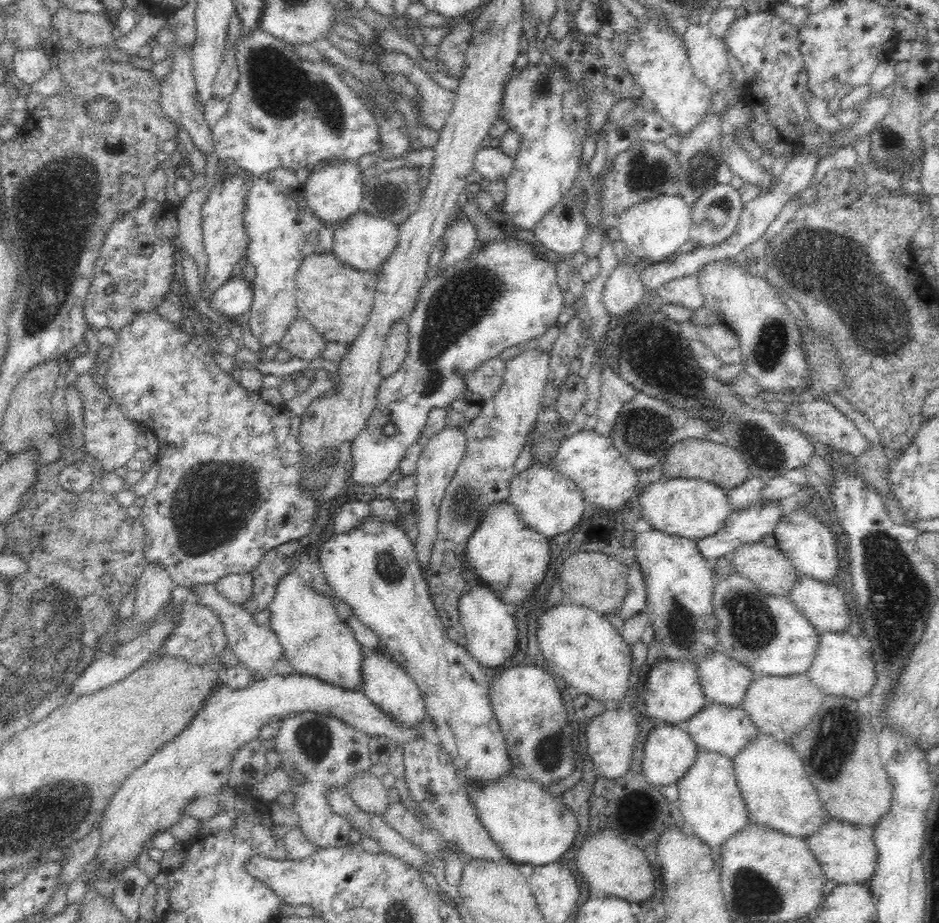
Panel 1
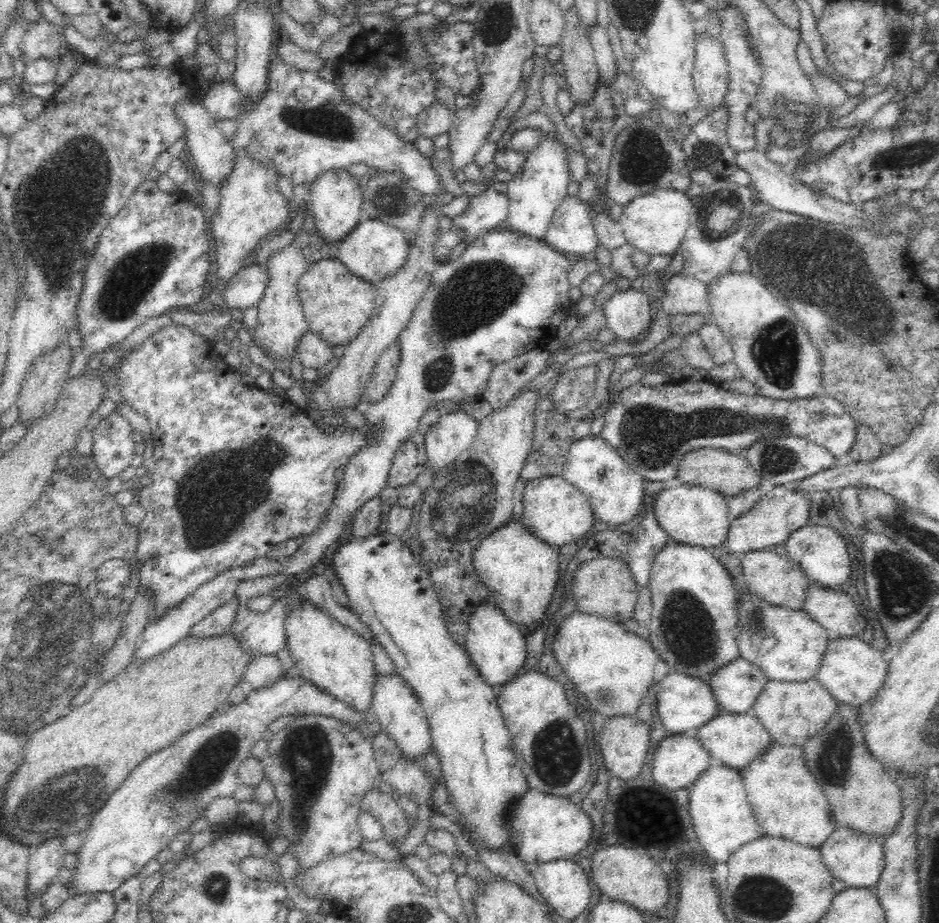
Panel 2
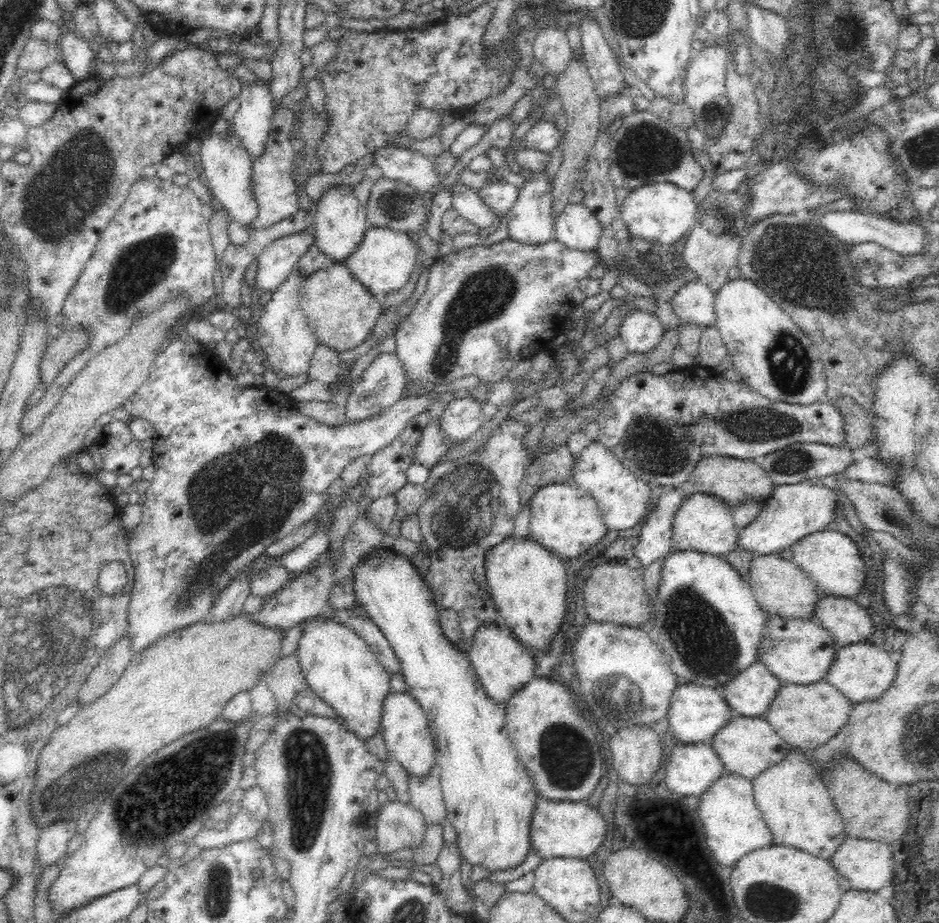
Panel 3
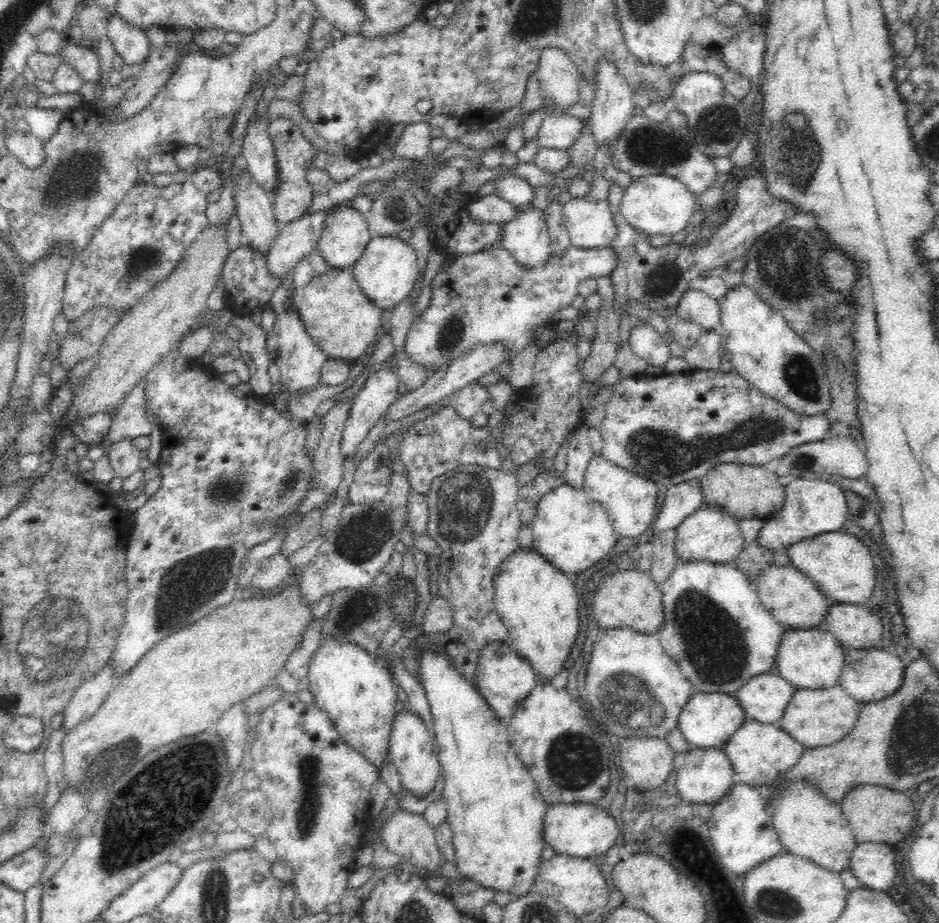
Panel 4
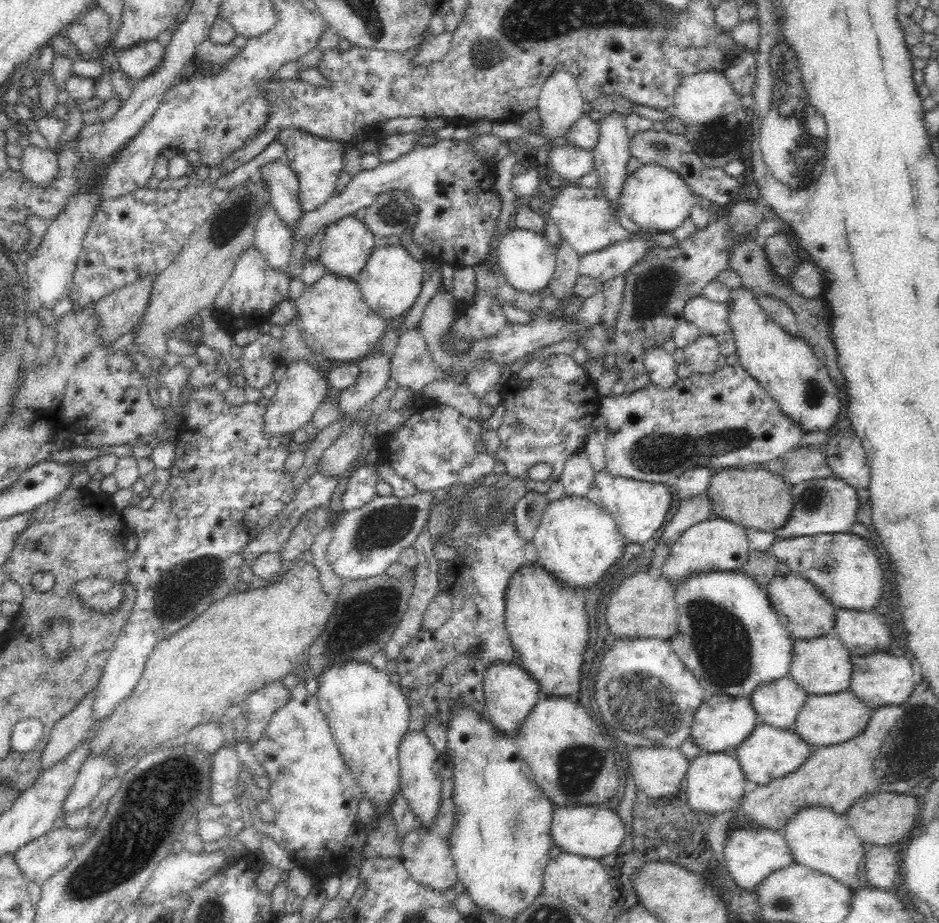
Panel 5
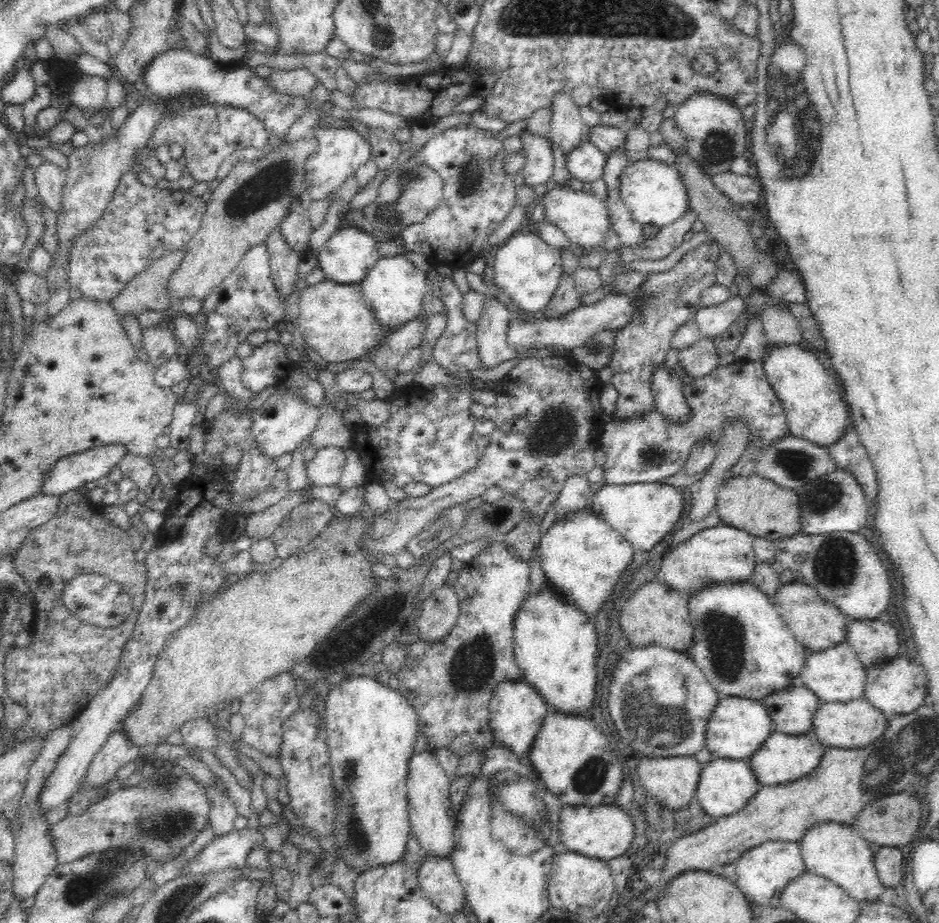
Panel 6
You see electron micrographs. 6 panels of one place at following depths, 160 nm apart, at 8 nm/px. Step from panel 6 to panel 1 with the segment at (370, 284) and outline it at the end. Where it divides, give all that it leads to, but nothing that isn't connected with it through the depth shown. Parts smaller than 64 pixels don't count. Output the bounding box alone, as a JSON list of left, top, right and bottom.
[332,211,398,271]

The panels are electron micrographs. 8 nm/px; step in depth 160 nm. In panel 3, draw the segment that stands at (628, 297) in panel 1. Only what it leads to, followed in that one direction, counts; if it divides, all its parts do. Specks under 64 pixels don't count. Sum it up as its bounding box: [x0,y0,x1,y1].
[618,308,664,352]

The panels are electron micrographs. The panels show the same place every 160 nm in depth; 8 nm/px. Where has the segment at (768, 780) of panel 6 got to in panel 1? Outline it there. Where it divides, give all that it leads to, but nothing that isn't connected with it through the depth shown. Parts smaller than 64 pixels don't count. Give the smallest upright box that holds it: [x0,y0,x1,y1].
[683,701,761,758]

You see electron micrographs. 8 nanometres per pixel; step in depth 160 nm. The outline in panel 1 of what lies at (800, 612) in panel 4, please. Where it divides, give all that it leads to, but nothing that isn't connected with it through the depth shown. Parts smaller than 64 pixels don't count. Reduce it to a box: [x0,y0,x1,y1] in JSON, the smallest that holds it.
[729,541,799,597]

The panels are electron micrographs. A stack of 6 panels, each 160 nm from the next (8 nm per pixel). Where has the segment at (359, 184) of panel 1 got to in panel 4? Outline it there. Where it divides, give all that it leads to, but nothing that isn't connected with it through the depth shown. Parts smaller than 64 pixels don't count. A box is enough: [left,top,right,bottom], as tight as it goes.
[317,201,369,268]

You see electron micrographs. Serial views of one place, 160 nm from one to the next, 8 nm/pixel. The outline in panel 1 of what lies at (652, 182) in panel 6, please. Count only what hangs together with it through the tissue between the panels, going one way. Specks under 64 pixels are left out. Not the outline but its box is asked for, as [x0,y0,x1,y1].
[616,195,693,263]

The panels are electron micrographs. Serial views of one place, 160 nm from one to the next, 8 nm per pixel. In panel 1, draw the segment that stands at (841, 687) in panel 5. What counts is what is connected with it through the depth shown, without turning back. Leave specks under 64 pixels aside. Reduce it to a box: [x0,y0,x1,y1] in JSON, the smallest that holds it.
[710,572,821,678]

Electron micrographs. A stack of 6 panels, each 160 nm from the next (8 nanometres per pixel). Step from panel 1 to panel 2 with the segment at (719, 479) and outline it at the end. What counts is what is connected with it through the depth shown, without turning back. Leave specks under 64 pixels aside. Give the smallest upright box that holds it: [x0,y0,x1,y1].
[676,448,760,497]

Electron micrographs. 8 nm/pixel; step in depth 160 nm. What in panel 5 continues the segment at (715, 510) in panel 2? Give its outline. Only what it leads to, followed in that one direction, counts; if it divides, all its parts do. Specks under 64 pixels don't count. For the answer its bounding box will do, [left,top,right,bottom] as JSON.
[661,516,748,581]

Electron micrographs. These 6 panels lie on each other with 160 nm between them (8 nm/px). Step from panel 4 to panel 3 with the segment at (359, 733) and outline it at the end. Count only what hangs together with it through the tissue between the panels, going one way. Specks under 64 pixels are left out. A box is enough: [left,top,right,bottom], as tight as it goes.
[294,615,390,739]

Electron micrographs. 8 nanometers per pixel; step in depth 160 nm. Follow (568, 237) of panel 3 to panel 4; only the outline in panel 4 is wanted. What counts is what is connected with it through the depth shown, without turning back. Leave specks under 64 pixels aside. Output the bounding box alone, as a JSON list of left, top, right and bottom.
[563,169,616,248]

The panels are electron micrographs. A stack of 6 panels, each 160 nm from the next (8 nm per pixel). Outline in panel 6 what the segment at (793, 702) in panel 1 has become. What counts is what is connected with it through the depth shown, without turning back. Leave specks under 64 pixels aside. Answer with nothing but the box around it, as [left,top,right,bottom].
[805,696,887,748]

